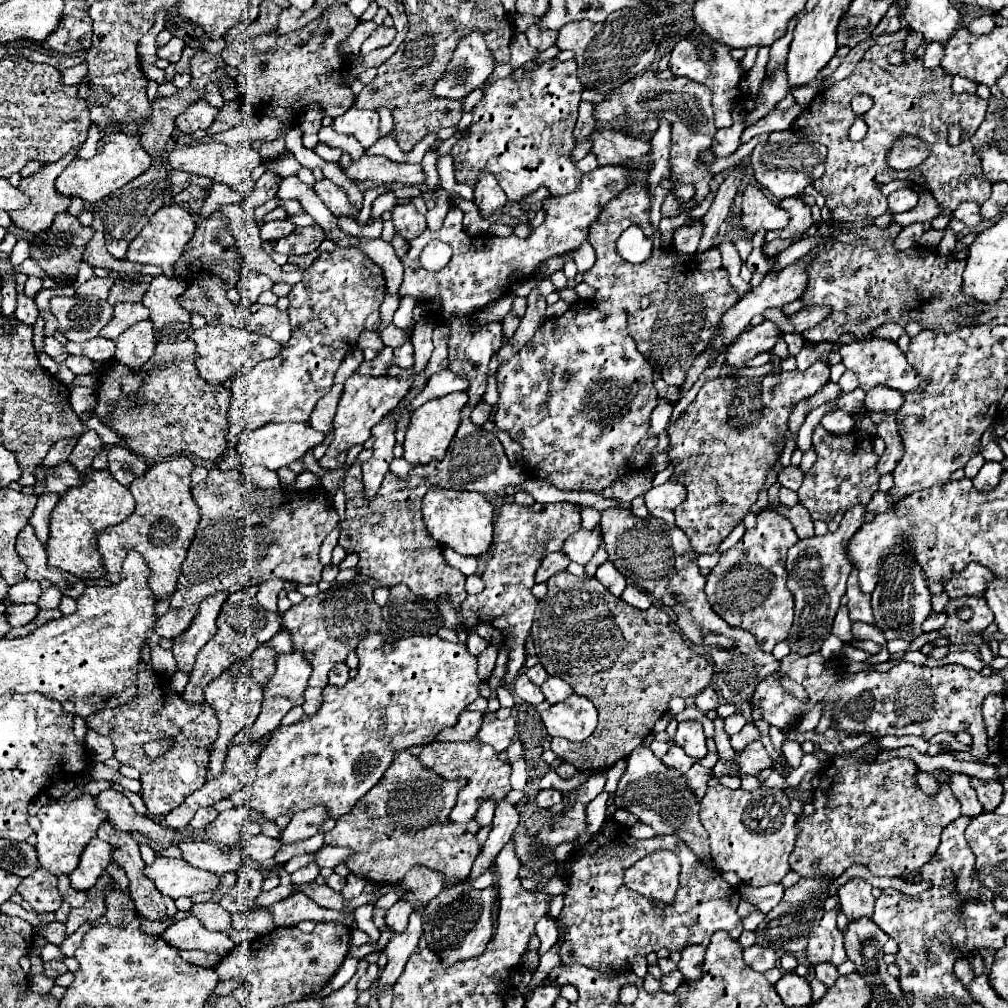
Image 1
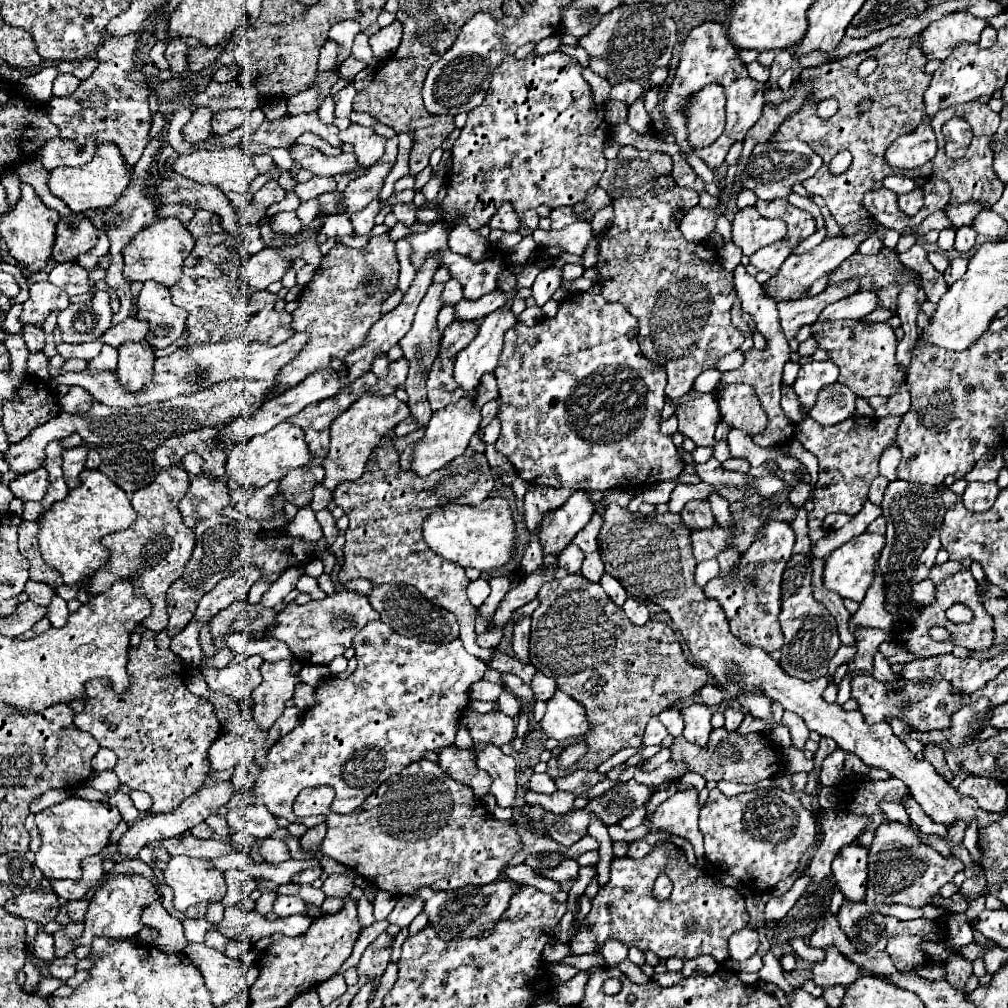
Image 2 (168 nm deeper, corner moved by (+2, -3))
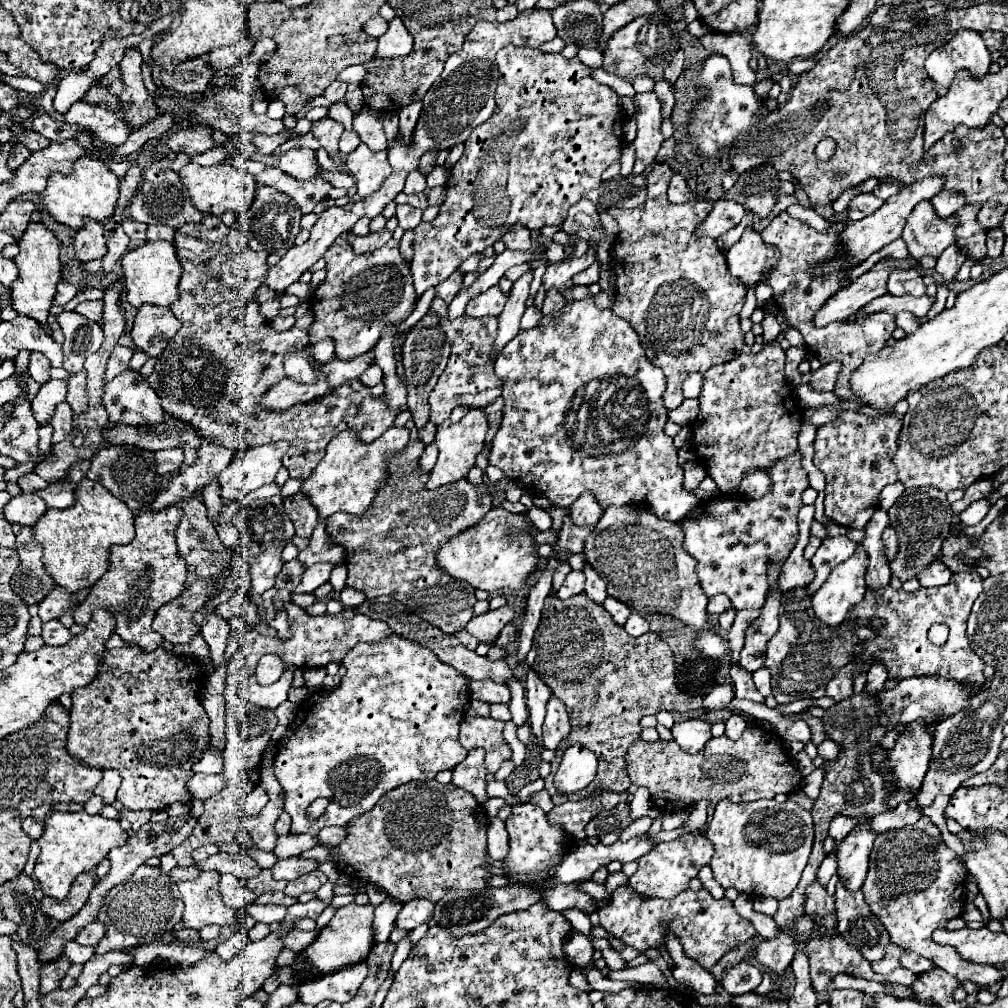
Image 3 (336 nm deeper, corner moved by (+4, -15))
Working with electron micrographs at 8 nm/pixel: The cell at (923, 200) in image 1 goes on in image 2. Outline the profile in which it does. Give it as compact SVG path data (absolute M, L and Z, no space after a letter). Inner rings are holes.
M948 204L946 206L946 212L950 216L950 220L954 222L954 226L970 226L970 220L974 220L974 216L978 216L978 212L982 210L980 204L958 204L958 206L952 206Z

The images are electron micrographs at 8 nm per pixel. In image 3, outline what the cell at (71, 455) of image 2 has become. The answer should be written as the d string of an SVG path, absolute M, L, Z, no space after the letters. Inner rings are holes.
M66 476L56 484L48 484L48 488L38 490L38 496L48 504L48 508L70 508L74 504L74 484Z

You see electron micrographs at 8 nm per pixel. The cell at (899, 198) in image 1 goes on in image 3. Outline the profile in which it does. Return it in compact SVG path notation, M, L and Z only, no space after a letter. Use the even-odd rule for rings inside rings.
M918 202L910 212L902 232L910 256L914 260L920 260L922 256L938 258L944 248L954 244L954 224L954 216L940 220L930 202Z

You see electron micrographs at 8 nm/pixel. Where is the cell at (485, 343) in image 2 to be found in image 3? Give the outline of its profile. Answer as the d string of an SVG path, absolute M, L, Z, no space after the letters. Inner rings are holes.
M532 272L524 274L522 278L518 278L510 290L508 302L502 310L502 314L498 316L498 336L492 344L492 354L496 356L518 332L520 332L520 318L526 310L526 300L528 300L528 288L532 282Z

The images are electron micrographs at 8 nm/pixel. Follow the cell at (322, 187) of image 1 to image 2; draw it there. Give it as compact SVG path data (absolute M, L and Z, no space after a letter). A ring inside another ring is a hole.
M314 176L312 180L308 180L308 182L304 182L304 184L296 184L296 188L294 188L296 196L298 196L302 202L312 200L312 198L318 198L318 196L324 194L324 192L334 192L334 190L336 190L336 182L334 182L334 178L330 178L330 176L326 176L326 178Z

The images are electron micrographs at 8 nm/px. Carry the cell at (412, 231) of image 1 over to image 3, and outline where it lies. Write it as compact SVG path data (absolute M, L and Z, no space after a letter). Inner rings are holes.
M398 204L396 218L398 218L398 226L402 230L414 230L422 220L422 210L412 208L410 204Z

